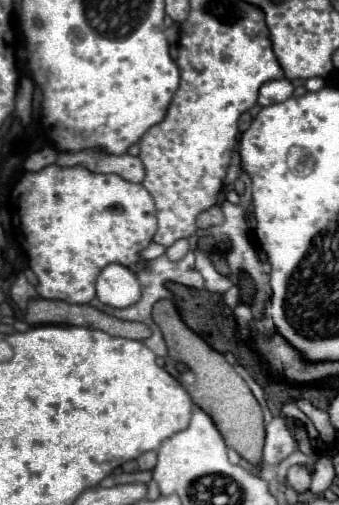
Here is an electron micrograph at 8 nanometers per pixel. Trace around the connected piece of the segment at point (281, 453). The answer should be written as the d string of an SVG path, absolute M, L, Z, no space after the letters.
M276 416L270 424L266 424L266 438L264 438L264 462L266 464L280 464L286 456L298 450L294 434L290 432L286 420Z

